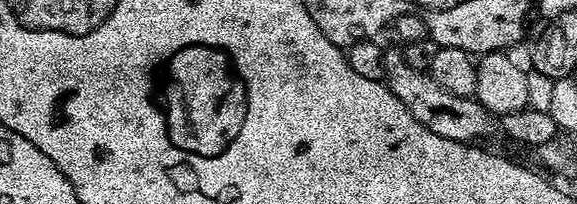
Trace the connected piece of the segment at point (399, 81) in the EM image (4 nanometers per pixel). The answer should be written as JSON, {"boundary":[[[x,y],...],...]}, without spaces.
{"boundary":[[[401,48],[385,50],[383,71],[385,84],[390,86],[396,99],[400,99],[400,103],[404,103],[404,107],[408,107],[408,111],[412,111],[412,115],[416,115],[416,119],[424,123],[424,127],[428,127],[428,131],[444,139],[456,139],[467,143],[477,142],[482,139],[478,137],[489,131],[492,115],[478,100],[474,97],[452,95],[452,91],[444,91],[440,83],[430,78],[429,72],[409,65]]]}

